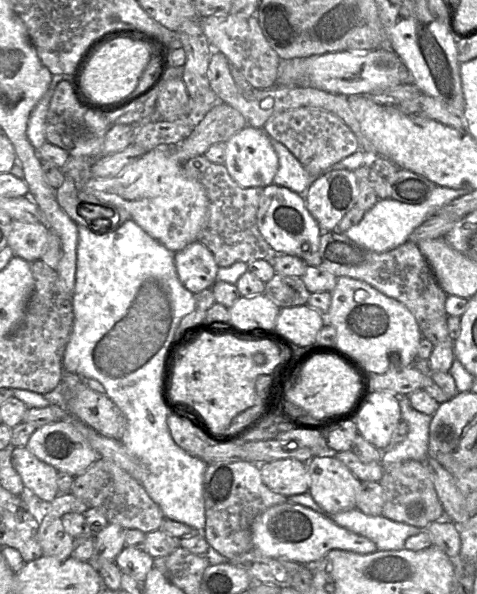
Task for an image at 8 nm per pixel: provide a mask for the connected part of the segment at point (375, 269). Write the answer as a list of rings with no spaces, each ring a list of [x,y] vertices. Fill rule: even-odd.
[[[322,232],[317,252],[303,259],[307,266],[330,272],[337,278],[349,277],[364,281],[382,294],[404,304],[414,315],[421,334],[427,322],[448,317],[445,310],[447,294],[439,285],[418,244],[407,241],[391,251],[377,253],[355,243],[340,232]]]

